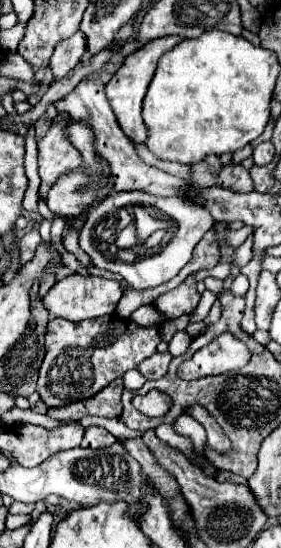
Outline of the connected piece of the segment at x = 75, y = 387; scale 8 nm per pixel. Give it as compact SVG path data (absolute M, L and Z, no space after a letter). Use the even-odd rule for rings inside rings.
M117 315L85 319L71 323L69 319L51 319L45 335L45 359L39 369L37 393L47 407L63 407L81 399L89 399L105 389L113 379L135 369L143 359L151 357L159 345L159 327L141 327Z

